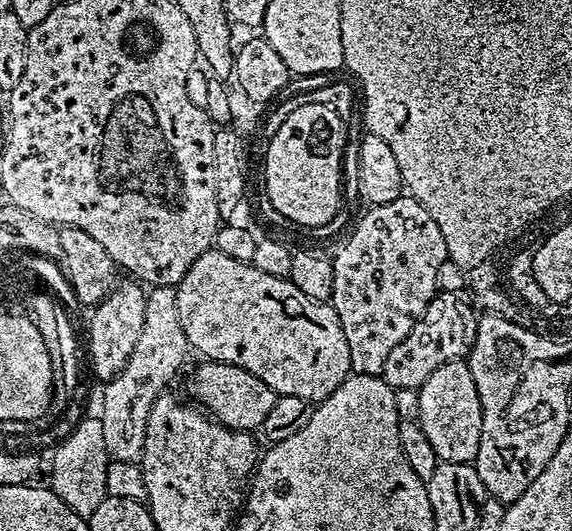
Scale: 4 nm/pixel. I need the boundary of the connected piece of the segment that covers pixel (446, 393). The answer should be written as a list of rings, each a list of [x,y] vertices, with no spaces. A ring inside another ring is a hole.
[[[453,359],[440,365],[440,369],[436,369],[436,373],[432,373],[432,377],[418,388],[418,396],[418,424],[424,429],[424,437],[428,437],[432,449],[436,449],[439,460],[443,463],[473,463],[480,449],[482,406],[469,362]]]

